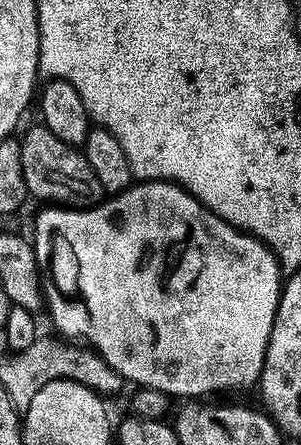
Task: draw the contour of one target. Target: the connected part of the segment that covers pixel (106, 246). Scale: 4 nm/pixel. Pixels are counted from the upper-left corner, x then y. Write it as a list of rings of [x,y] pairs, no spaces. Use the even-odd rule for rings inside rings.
[[[144,182],[132,184],[123,194],[117,194],[108,197],[99,203],[98,206],[90,208],[64,208],[62,206],[52,205],[50,208],[43,208],[43,211],[35,218],[35,238],[33,237],[33,245],[35,248],[35,259],[39,265],[39,273],[43,284],[43,296],[45,299],[46,313],[51,313],[51,322],[60,330],[58,333],[67,340],[78,340],[80,343],[86,344],[90,349],[98,352],[101,357],[111,365],[112,371],[116,375],[119,374],[123,378],[128,378],[131,382],[136,382],[136,387],[145,390],[156,390],[162,394],[170,396],[172,399],[183,398],[179,400],[199,400],[204,396],[202,394],[211,394],[214,390],[247,390],[258,387],[259,377],[263,371],[265,364],[265,352],[269,348],[269,336],[273,332],[273,320],[277,316],[277,304],[279,303],[279,295],[282,294],[285,285],[285,274],[276,260],[275,254],[260,238],[254,238],[251,234],[238,230],[233,224],[229,224],[225,220],[221,220],[221,216],[217,216],[209,208],[202,206],[199,201],[191,195],[188,190],[184,190],[181,186],[176,186],[174,182]]]

